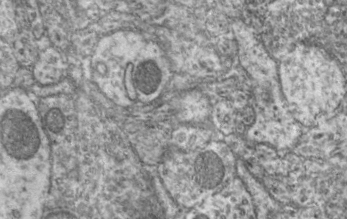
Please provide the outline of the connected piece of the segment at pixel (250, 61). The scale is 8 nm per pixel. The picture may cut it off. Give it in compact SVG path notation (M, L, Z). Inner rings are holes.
M242 18L232 19L230 29L234 33L238 45L239 64L252 80L250 105L254 109L255 119L243 137L250 144L266 143L276 150L292 151L304 133L304 127L293 117L283 96L278 74L278 62L272 58L253 29Z

